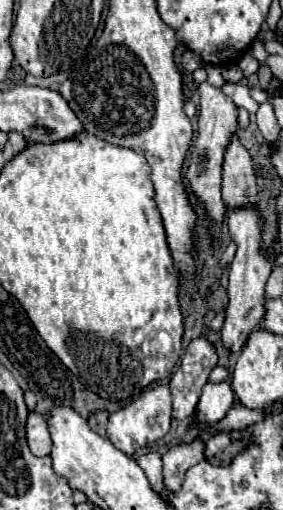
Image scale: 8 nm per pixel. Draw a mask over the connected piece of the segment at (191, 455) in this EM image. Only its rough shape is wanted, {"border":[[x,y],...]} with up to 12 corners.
{"border":[[203,442],[179,444],[163,456],[167,494],[181,490],[185,472],[203,460]]}

